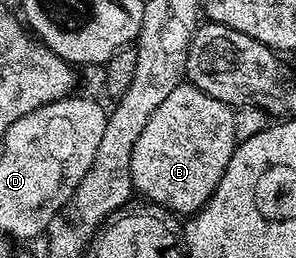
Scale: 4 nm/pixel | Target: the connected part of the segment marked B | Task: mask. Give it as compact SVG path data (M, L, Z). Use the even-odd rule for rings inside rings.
M184 82L179 85L149 118L145 130L141 130L141 138L133 146L133 162L131 163L131 187L147 200L168 208L171 212L199 212L209 202L209 198L217 190L225 170L229 166L229 158L235 152L237 141L234 134L234 111L232 105L221 102L199 88L191 87Z

